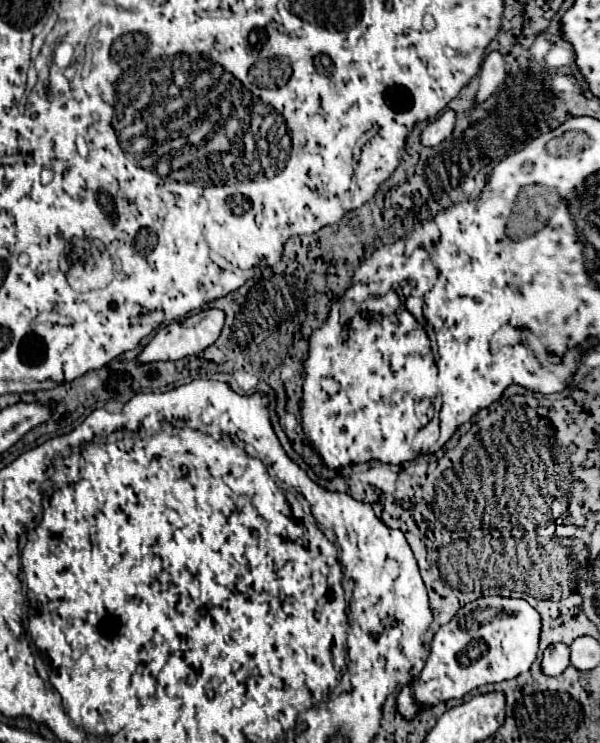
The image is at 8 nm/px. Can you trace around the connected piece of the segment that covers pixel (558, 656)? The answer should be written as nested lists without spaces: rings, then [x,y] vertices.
[[[554,644],[548,646],[542,660],[542,672],[550,676],[562,674],[570,664],[570,646],[566,644]]]

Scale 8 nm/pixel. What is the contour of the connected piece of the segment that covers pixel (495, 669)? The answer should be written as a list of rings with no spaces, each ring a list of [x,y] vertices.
[[[486,596],[466,604],[434,634],[432,650],[422,674],[412,686],[402,688],[396,700],[398,712],[412,718],[420,708],[430,708],[450,698],[462,698],[478,686],[510,680],[528,672],[536,660],[540,628],[540,612],[522,598]]]

